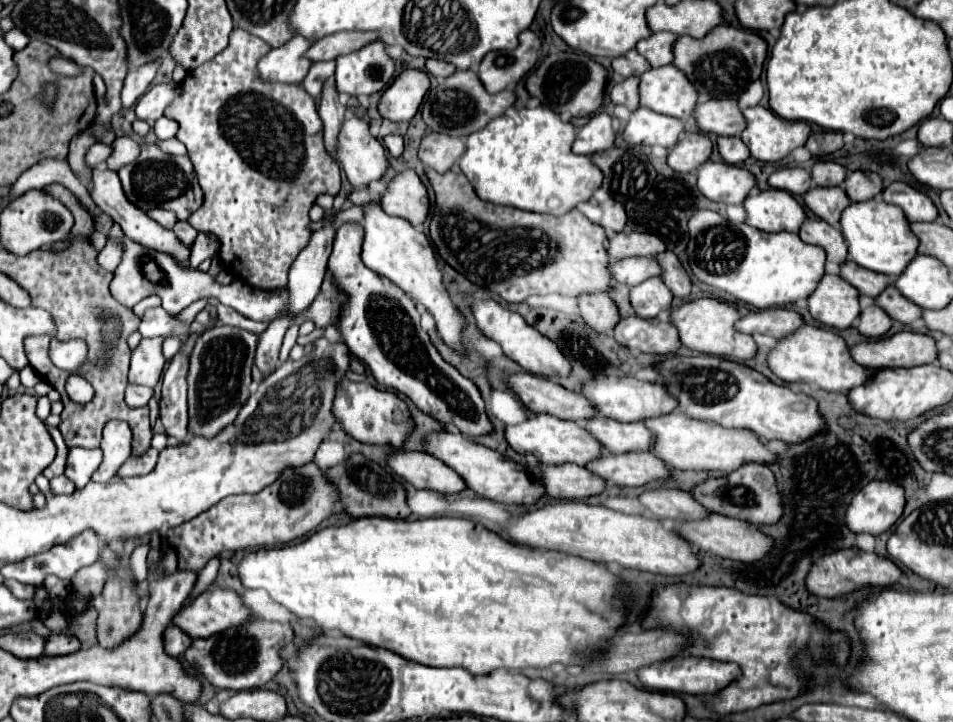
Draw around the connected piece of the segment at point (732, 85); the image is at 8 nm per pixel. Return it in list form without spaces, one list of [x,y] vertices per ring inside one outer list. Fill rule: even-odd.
[[[719,24],[705,38],[679,36],[673,44],[673,66],[677,66],[695,86],[701,98],[731,98],[737,100],[749,84],[759,80],[767,58],[767,42],[743,28]]]

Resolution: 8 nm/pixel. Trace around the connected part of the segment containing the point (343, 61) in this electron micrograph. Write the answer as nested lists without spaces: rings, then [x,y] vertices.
[[[371,42],[351,54],[339,56],[335,62],[337,90],[351,96],[371,96],[383,90],[395,70],[395,62],[387,56],[383,42]]]

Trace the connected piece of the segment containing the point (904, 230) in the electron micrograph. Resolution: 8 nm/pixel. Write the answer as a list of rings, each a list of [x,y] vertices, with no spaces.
[[[881,196],[865,202],[851,202],[841,214],[841,232],[849,246],[849,260],[879,274],[899,276],[913,260],[919,246],[919,240],[911,232],[903,210],[883,202]]]

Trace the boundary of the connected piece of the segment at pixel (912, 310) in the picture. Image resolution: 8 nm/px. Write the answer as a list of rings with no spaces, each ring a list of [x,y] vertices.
[[[887,286],[877,298],[873,298],[873,302],[877,306],[881,306],[881,310],[885,310],[891,320],[909,324],[909,322],[921,318],[921,308],[917,308],[913,302],[909,302],[905,296],[901,296],[895,290],[895,286]]]

